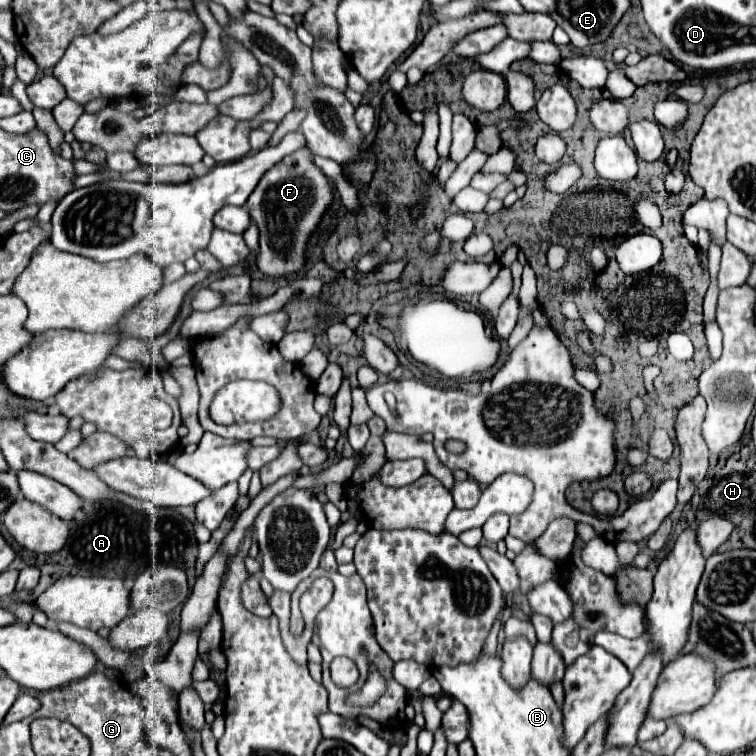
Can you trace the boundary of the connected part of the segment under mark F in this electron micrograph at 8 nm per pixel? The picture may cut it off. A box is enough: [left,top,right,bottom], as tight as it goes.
[248,148,330,276]

